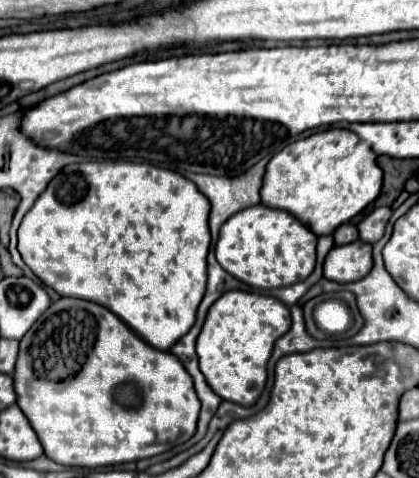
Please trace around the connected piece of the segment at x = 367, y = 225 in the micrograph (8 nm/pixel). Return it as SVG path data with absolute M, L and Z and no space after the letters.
M388 206L372 210L372 212L358 224L360 238L362 238L364 242L368 242L368 244L378 242L378 240L384 236L384 228L386 228L390 216L392 216L392 210L390 210Z

